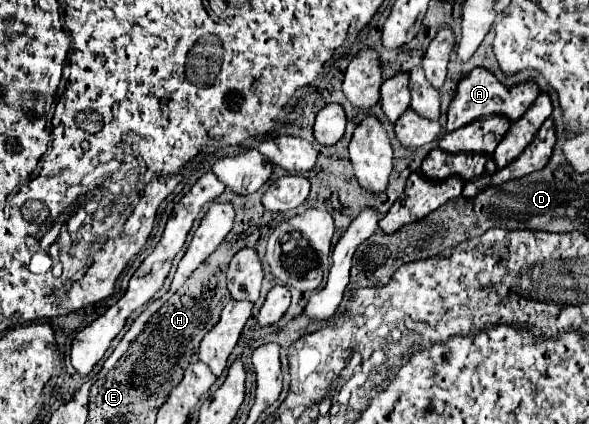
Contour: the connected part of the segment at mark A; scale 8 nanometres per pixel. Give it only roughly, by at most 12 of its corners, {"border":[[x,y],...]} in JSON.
{"border":[[470,71],[448,109],[446,131],[500,115],[520,119],[538,97],[534,81],[504,87]]}

